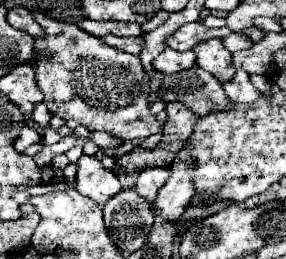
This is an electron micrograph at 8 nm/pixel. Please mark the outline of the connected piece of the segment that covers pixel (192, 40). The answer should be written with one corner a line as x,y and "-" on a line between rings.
192,22
192,24
184,24
176,34
172,34
166,40
166,44
176,52
186,52
204,40
224,38
228,34
230,34
228,28
206,28
202,22

